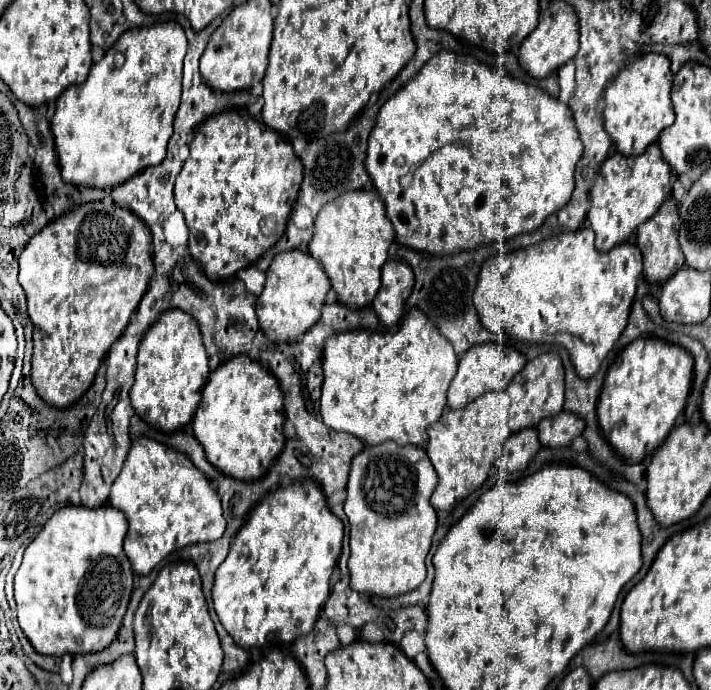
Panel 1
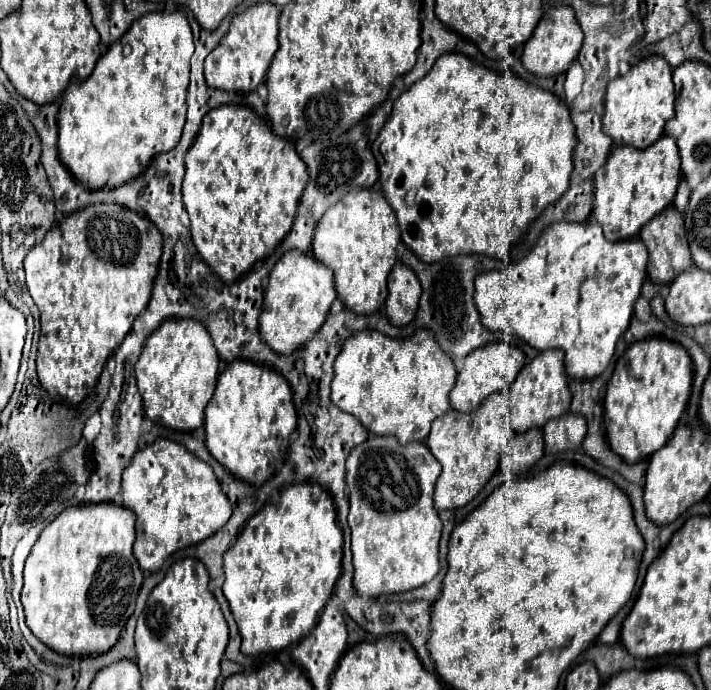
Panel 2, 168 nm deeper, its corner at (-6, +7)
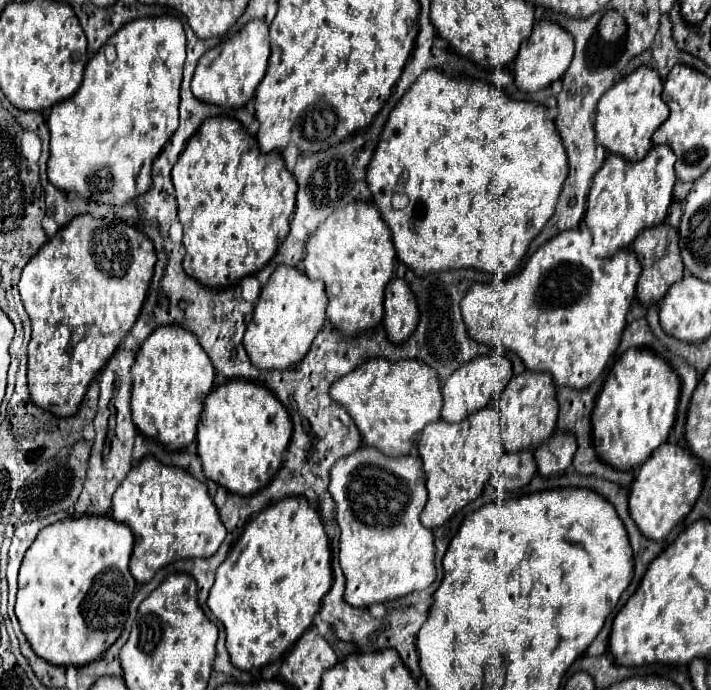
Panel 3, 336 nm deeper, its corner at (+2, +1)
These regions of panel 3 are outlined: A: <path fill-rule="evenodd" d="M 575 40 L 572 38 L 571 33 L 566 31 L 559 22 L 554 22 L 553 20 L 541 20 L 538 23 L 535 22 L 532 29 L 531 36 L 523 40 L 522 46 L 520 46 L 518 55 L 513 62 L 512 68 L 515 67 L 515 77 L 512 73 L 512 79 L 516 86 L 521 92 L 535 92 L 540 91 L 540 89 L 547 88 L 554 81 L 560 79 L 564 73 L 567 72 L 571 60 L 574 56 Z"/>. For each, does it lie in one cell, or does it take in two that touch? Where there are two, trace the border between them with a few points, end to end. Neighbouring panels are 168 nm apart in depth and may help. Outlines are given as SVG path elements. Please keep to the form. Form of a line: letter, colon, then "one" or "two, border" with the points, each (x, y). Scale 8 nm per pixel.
A: one

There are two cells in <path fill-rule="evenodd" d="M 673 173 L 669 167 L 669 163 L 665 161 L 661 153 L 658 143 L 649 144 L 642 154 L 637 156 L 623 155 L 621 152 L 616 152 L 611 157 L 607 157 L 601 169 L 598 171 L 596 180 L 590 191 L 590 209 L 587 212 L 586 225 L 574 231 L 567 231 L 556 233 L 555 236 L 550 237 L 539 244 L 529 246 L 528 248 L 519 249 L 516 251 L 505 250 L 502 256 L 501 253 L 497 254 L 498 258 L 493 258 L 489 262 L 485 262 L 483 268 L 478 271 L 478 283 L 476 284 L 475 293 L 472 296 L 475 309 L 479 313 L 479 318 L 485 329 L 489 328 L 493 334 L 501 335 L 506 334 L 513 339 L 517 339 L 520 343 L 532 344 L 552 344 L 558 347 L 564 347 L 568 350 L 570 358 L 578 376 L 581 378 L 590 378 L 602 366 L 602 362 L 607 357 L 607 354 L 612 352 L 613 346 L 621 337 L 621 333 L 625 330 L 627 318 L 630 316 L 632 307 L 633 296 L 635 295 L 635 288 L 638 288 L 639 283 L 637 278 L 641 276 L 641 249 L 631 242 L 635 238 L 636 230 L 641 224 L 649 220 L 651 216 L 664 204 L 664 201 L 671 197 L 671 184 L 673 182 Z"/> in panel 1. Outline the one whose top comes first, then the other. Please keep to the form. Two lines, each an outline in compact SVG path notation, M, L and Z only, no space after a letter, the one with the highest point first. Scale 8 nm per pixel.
M658 143L649 144L642 154L623 155L616 152L607 157L590 191L590 209L587 212L586 226L593 229L595 249L606 253L618 244L631 242L636 230L671 197L673 173L665 161Z
M585 225L574 231L557 232L534 246L504 253L482 264L483 268L478 271L472 300L485 329L497 335L509 335L523 344L564 347L578 376L590 378L596 374L626 328L635 288L639 285L637 278L641 276L640 247L625 241L609 252L599 253L595 249L593 229Z

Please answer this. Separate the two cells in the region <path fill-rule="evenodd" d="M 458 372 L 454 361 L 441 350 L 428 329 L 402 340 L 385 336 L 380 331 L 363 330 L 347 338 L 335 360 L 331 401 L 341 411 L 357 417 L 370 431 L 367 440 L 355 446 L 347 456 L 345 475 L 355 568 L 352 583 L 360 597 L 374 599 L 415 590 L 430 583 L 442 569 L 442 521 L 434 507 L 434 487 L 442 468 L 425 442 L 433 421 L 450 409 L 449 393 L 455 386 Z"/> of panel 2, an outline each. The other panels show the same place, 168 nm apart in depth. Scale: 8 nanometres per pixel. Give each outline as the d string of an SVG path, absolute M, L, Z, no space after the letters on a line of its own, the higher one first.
M428 329L402 340L363 330L347 338L335 360L330 397L341 411L357 417L370 434L393 436L401 444L425 443L433 421L450 409L449 393L458 372Z
M370 434L367 440L355 446L346 459L346 490L348 492L349 514L348 527L351 531L351 552L353 553L352 565L355 568L353 575L353 587L360 597L374 599L381 595L397 594L409 590L415 590L430 583L442 569L440 562L440 540L442 535L442 521L438 511L434 507L434 487L437 478L441 474L441 464L433 457L433 454L426 447L424 442L411 442L407 444L399 443L393 436L377 436Z

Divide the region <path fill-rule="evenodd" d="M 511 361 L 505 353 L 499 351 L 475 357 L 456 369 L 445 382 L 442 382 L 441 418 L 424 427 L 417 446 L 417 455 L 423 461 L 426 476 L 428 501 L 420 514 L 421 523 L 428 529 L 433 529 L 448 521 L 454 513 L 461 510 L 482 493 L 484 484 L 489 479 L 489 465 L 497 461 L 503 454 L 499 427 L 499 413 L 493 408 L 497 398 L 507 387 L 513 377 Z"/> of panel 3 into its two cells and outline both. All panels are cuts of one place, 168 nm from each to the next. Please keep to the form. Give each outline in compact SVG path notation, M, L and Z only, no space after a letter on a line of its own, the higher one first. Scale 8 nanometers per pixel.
M499 351L475 357L461 365L445 382L442 382L441 418L447 423L457 423L476 413L482 407L495 404L513 377L511 364L505 353Z
M493 405L482 407L463 421L447 423L443 418L424 427L417 446L423 461L428 501L420 514L421 523L433 529L448 521L482 493L489 479L489 465L503 454L499 429L499 413Z

